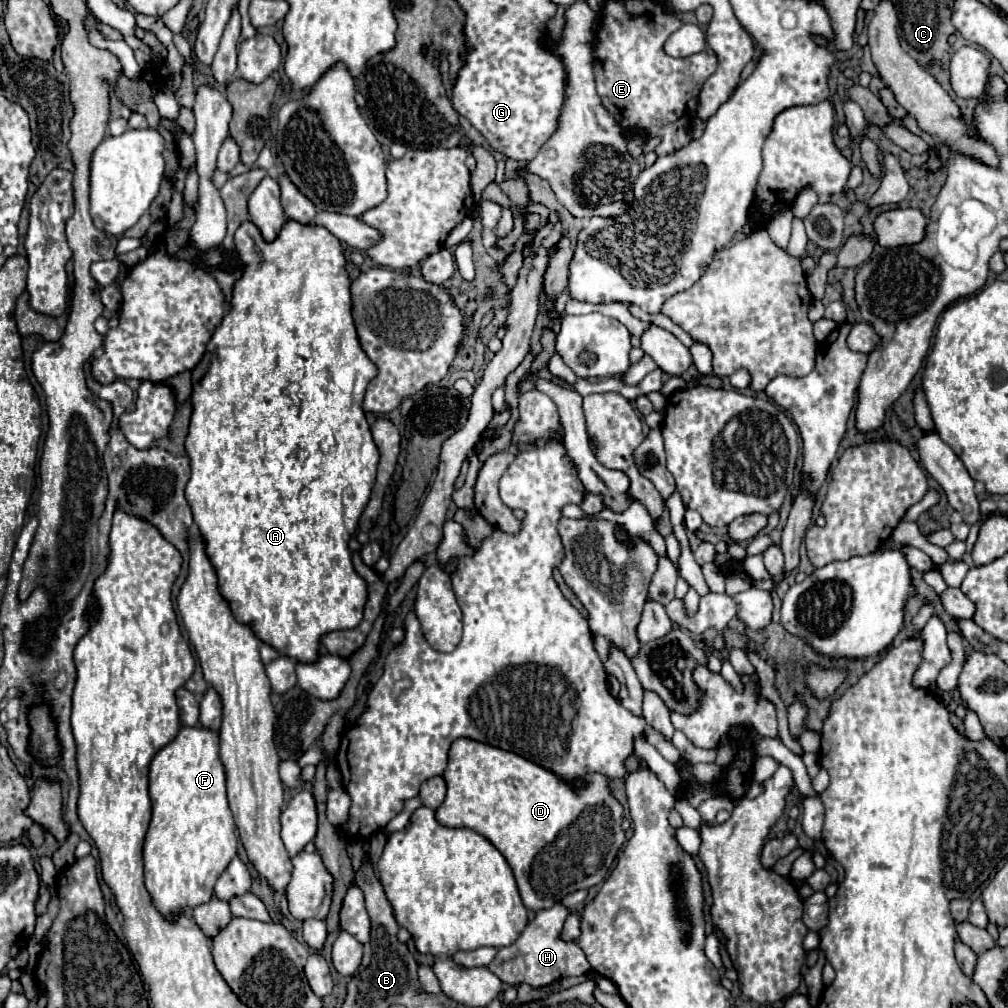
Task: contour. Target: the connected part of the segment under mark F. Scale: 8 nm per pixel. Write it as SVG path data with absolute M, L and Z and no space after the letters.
M181 726L173 742L155 754L149 768L153 818L145 836L145 886L165 916L209 902L217 876L237 854L233 814L227 804L225 768L219 758L219 732Z

